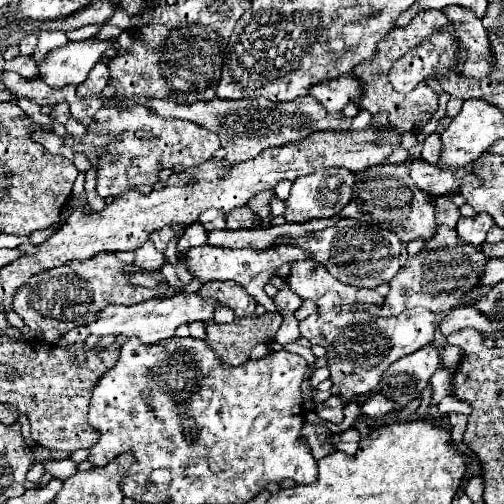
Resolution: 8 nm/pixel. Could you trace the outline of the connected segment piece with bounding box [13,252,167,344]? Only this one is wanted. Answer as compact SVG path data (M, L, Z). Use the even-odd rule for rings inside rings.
M101 252L93 258L89 258L87 262L71 262L67 266L59 266L59 268L53 268L53 270L47 270L43 274L35 274L29 284L25 284L23 288L17 290L15 294L15 300L13 300L13 310L25 320L25 324L39 332L43 336L45 342L49 344L55 344L59 336L63 336L65 332L69 332L73 326L85 326L89 322L93 322L95 314L99 310L103 310L105 306L109 304L137 304L137 302L143 302L143 300L151 300L159 294L165 294L167 288L163 290L151 290L151 288L141 288L141 286L133 286L127 278L125 278L125 272L127 270L133 270L137 268L135 264L123 264L121 260L117 260L111 252Z

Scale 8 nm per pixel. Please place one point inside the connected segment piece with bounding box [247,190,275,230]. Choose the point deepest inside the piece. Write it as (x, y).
(261, 206)

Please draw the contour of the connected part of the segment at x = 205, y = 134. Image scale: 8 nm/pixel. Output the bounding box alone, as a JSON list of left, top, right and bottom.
[31,106,221,198]

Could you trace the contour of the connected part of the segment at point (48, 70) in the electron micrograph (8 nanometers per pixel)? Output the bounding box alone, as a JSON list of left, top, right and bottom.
[37,38,111,88]

